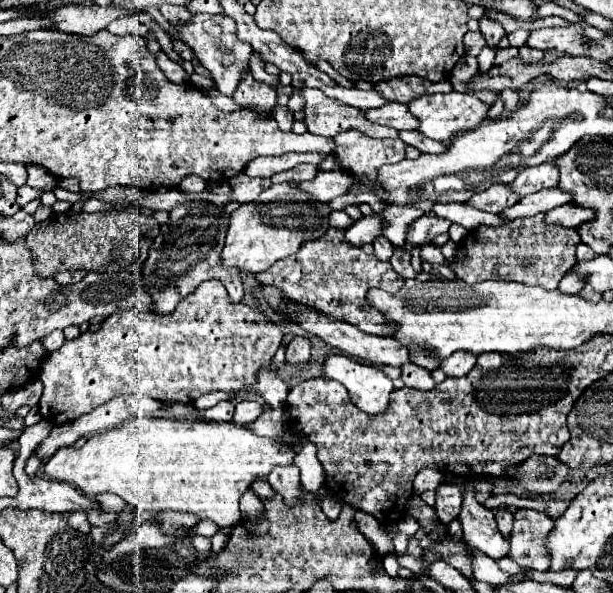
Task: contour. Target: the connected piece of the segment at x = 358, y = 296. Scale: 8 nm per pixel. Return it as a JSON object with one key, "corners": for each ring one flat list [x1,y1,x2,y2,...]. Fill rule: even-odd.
{"corners":[[329,228,319,240,307,240,295,256,277,260,267,272,255,274,257,282,277,286,293,302,305,304,331,316,333,320,343,320,355,324,359,330,375,336,391,336,393,328,383,324,383,316,367,306,365,294,369,288,377,286,387,292,397,292,403,286,403,278,391,268,389,262,377,260,373,254,365,254,361,248,351,246,343,238,343,230],[279,280,283,284,279,284]]}

